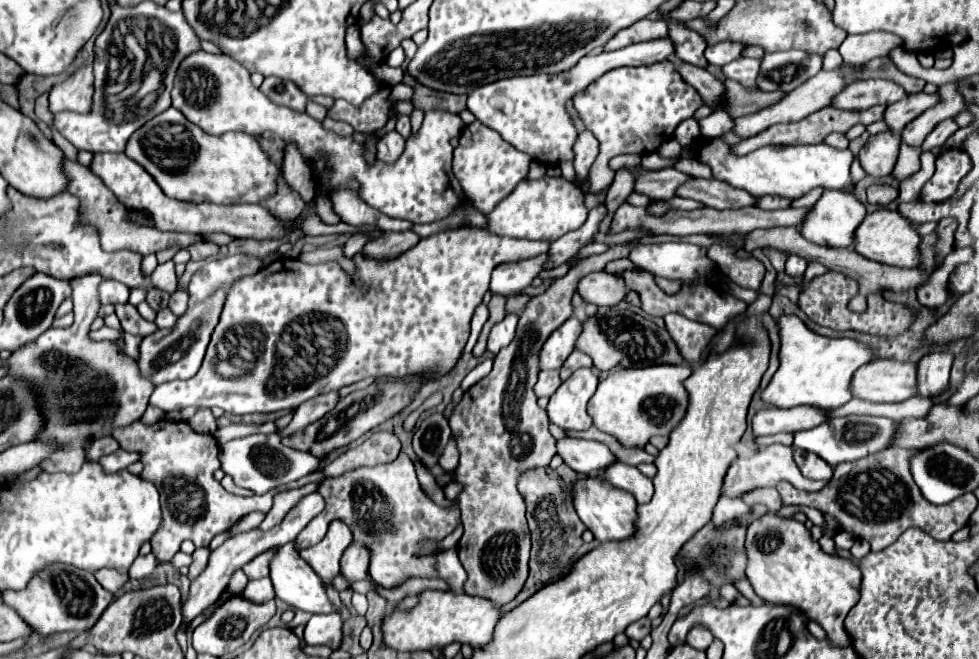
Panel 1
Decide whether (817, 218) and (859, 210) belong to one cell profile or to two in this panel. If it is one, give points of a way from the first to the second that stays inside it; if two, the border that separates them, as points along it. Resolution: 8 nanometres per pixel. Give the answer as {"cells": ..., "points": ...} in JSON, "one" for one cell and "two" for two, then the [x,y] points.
{"cells":"one","points":[[817,219],[842,227]]}

